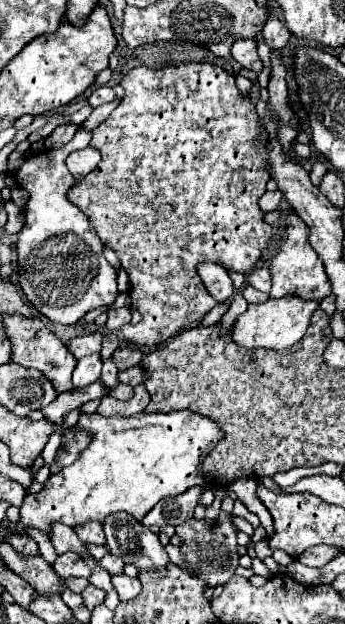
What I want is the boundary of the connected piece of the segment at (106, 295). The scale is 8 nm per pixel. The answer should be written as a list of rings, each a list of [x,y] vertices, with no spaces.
[[[78,129],[74,139],[60,149],[44,149],[24,159],[16,171],[16,181],[30,193],[26,205],[26,223],[18,233],[18,281],[32,303],[44,317],[56,323],[76,323],[88,311],[110,305],[118,297],[116,269],[102,255],[102,241],[88,221],[88,215],[72,205],[66,191],[74,185],[74,177],[66,169],[66,157],[72,149],[90,145],[92,133]]]

